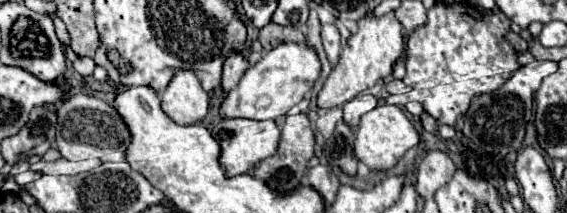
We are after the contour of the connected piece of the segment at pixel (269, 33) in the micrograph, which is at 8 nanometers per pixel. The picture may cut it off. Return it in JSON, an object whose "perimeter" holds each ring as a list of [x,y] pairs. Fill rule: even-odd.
{"perimeter":[[[268,23],[266,27],[260,29],[258,41],[262,43],[264,51],[270,51],[270,49],[274,49],[280,43],[298,43],[298,45],[306,43],[306,37],[304,37],[304,33],[300,33],[294,27],[282,27],[282,25]]]}

